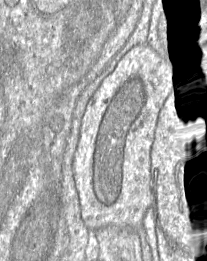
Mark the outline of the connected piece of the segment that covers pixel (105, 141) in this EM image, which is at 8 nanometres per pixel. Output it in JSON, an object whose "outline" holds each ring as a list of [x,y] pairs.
{"outline":[[[147,43],[138,44],[119,60],[89,100],[80,123],[73,158],[73,176],[82,219],[91,233],[108,226],[143,227],[145,213],[154,200],[150,152],[155,128],[163,99],[177,72],[167,59],[165,50],[154,50]]]}

